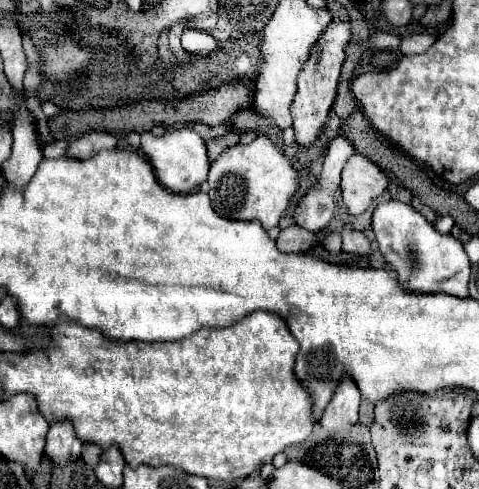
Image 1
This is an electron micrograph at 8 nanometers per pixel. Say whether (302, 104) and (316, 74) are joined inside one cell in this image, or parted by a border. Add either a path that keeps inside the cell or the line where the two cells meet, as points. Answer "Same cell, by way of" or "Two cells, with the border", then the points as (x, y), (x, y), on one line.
Same cell, by way of (311, 88)

